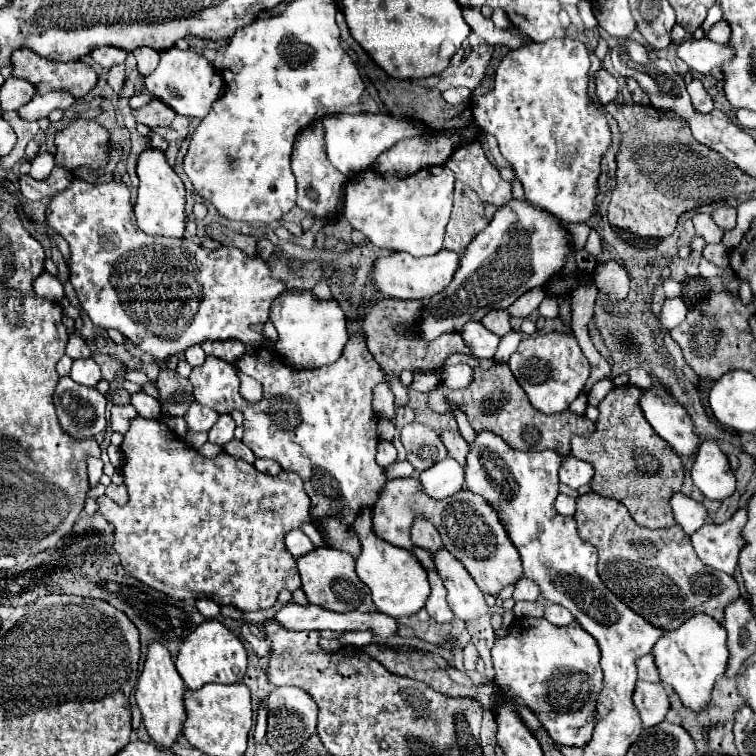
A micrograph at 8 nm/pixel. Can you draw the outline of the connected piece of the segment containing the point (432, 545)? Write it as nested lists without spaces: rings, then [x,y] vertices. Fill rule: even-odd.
[[[416,518],[414,526],[412,526],[412,542],[424,550],[428,550],[430,554],[434,554],[436,550],[442,550],[442,540],[440,534],[436,532],[436,528],[424,520],[424,518]]]

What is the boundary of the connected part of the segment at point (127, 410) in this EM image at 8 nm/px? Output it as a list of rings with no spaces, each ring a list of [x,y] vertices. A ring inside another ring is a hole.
[[[124,404],[124,406],[112,406],[110,410],[110,426],[114,432],[126,434],[130,422],[138,416],[138,412],[134,412],[132,404]]]

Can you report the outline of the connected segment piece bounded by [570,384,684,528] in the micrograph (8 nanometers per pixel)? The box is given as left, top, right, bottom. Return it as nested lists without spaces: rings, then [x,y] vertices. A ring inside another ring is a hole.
[[[632,384],[612,388],[598,404],[600,416],[596,420],[596,432],[586,438],[574,436],[570,440],[572,456],[594,466],[596,474],[590,482],[594,492],[622,502],[640,526],[668,528],[676,524],[668,502],[670,496],[682,486],[684,468],[680,456],[652,430],[652,426],[642,416],[638,404],[640,394],[642,390]]]

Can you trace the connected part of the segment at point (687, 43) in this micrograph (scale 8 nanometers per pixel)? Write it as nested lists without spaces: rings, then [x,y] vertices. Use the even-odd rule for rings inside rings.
[[[686,38],[678,46],[678,58],[684,60],[690,66],[690,70],[698,74],[710,74],[714,68],[720,68],[722,62],[730,60],[732,54],[734,52],[728,46],[714,44],[708,38],[702,38],[702,40]]]

